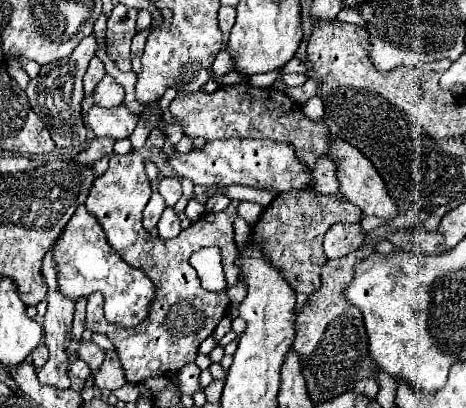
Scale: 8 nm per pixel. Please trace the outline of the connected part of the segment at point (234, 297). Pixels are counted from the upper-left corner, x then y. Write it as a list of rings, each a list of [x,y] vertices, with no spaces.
[[[239,280],[239,284],[237,284],[237,286],[231,286],[231,288],[227,290],[229,300],[231,300],[235,305],[239,305],[239,302],[245,298],[245,294],[247,294],[247,286],[245,286],[241,280]]]

